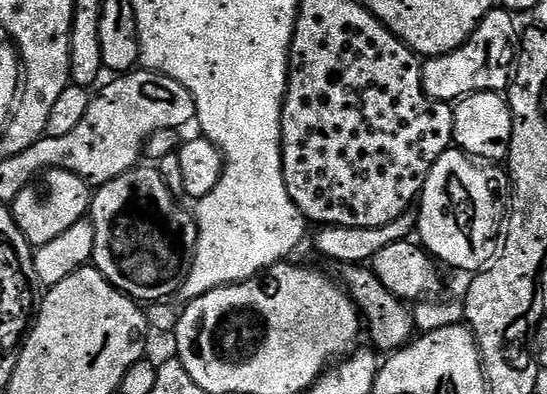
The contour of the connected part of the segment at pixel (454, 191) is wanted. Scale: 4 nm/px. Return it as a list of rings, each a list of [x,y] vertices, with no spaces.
[[[461,150],[440,154],[422,188],[418,212],[416,208],[416,236],[421,247],[435,261],[469,274],[489,268],[500,252],[499,241],[494,241],[500,236],[498,200],[490,176],[482,168],[485,167]]]

